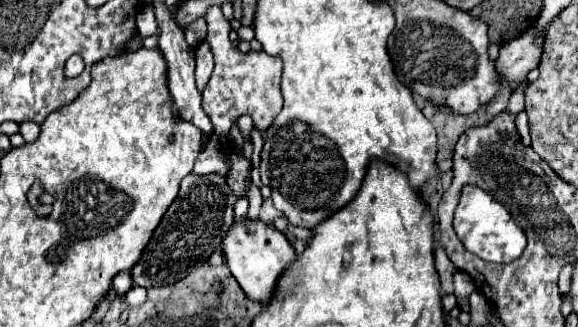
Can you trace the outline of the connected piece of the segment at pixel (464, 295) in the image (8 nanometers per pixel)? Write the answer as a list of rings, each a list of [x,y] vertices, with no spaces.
[[[456,271],[454,275],[454,295],[456,295],[456,305],[462,311],[470,311],[469,296],[475,290],[476,286],[468,273],[464,271]]]

